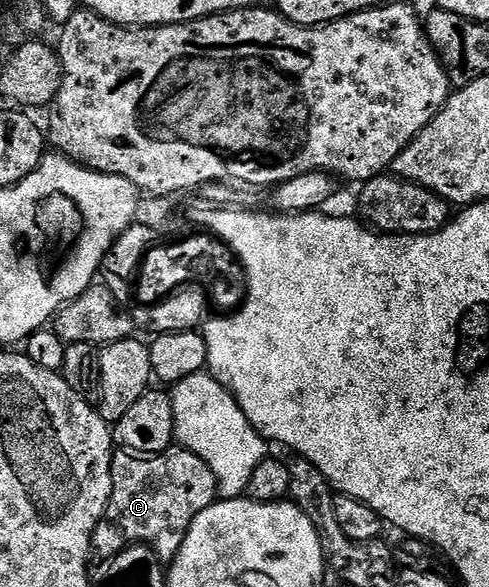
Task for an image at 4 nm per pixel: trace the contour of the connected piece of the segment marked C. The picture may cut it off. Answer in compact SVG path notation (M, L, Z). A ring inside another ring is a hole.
M170 448L152 456L114 449L111 496L105 515L93 533L92 553L108 560L128 546L149 546L168 564L179 552L195 516L218 498L217 481L211 468L187 449Z

